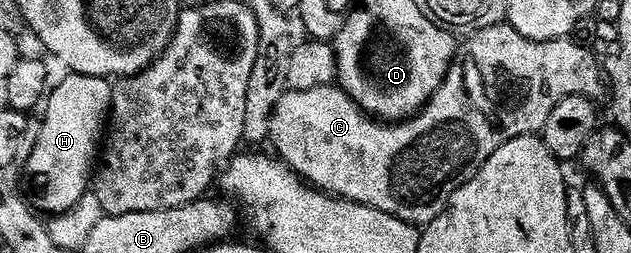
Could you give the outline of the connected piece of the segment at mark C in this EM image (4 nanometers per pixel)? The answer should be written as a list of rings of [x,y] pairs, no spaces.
[[[509,23],[494,24],[488,28],[482,28],[480,32],[472,32],[466,37],[467,40],[458,45],[455,53],[455,61],[451,63],[451,68],[447,72],[447,76],[443,80],[441,87],[433,94],[433,98],[419,113],[412,116],[410,120],[402,122],[380,122],[378,119],[367,115],[363,109],[359,108],[347,96],[346,92],[338,86],[328,86],[325,88],[314,88],[313,90],[301,90],[300,92],[288,92],[283,95],[279,105],[273,110],[273,118],[271,119],[271,138],[270,143],[275,144],[274,151],[277,153],[278,159],[284,164],[288,164],[298,176],[303,177],[308,184],[336,197],[345,200],[352,200],[354,204],[364,204],[370,208],[381,210],[385,214],[393,214],[397,218],[401,218],[405,222],[416,226],[426,226],[432,224],[441,213],[447,209],[451,196],[458,188],[467,180],[471,180],[479,173],[479,167],[486,162],[498,148],[505,146],[505,142],[509,142],[518,136],[534,136],[542,133],[545,122],[549,122],[549,114],[553,114],[553,106],[557,106],[557,102],[561,102],[566,96],[589,96],[592,98],[598,97],[598,92],[605,88],[605,80],[601,75],[600,69],[595,69],[595,60],[588,49],[574,43],[571,38],[562,40],[546,40],[545,42],[537,42],[525,38],[521,34],[517,34],[517,30],[513,30],[513,26]]]

